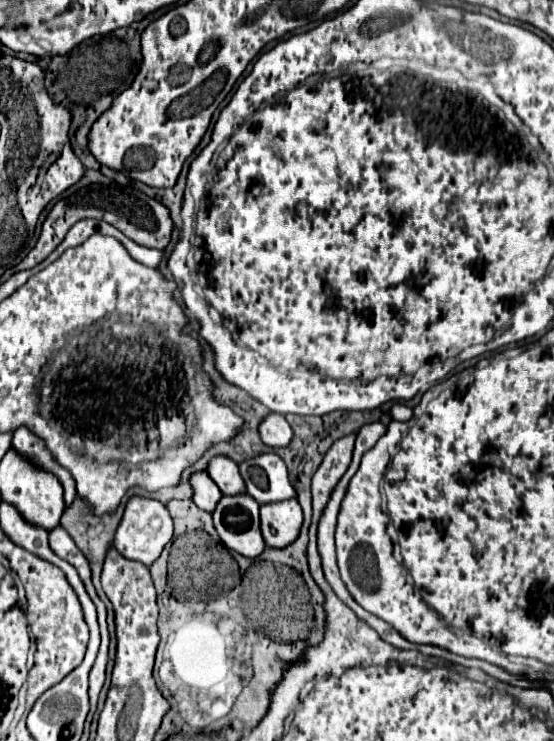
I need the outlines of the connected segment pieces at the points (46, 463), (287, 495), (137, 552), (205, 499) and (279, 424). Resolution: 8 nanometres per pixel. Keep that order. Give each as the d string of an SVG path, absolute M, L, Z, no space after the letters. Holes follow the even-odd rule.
M19 428L13 434L13 450L27 458L31 464L35 464L37 468L57 476L57 480L61 482L61 486L65 488L65 504L71 506L75 500L75 482L71 482L71 474L67 474L67 470L63 470L63 466L59 466L51 454L47 454L47 448L43 446L41 438L35 438L35 434L31 434L27 428Z
M261 454L253 460L239 464L243 480L247 482L247 492L259 504L283 502L295 498L295 488L287 478L287 466L277 454ZM261 468L263 476L253 476L251 470Z
M133 496L127 502L123 520L115 534L115 550L119 550L119 554L123 554L129 560L137 560L137 562L143 562L145 566L151 566L171 538L173 538L173 520L167 508L157 500Z
M195 472L191 476L191 486L195 488L195 496L193 502L205 510L205 512L213 512L217 502L221 500L221 490L215 486L215 482L209 478L207 472Z
M269 414L261 422L259 432L261 432L261 440L271 448L285 448L285 446L289 446L291 438L293 438L293 430L287 424L285 416L281 416L281 414Z

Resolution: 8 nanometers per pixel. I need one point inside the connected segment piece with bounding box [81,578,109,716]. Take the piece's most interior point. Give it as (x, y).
(97, 675)

